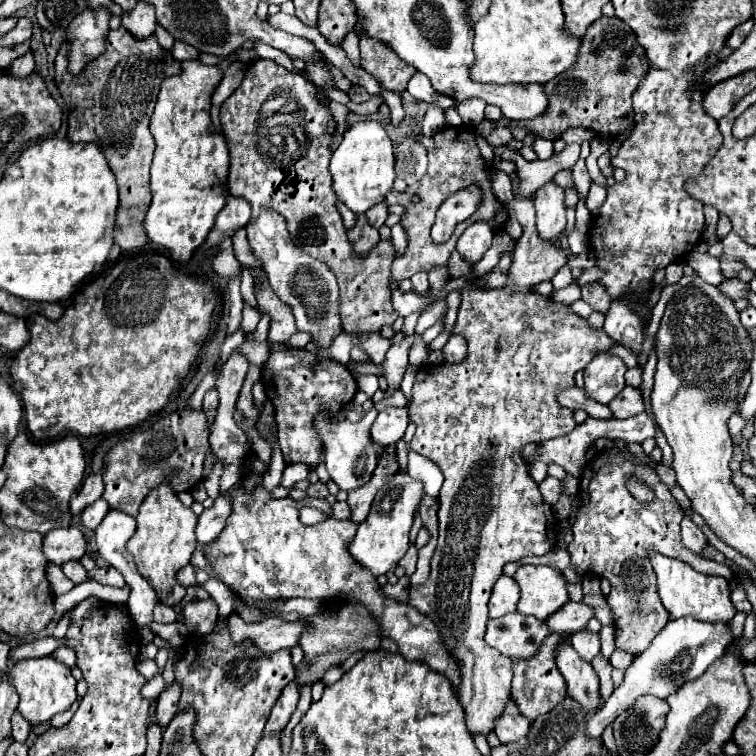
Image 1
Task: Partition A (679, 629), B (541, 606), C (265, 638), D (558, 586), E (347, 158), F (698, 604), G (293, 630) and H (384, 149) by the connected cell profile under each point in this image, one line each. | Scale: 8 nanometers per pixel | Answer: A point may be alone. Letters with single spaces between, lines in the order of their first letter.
A
B D
C G
E H
F

